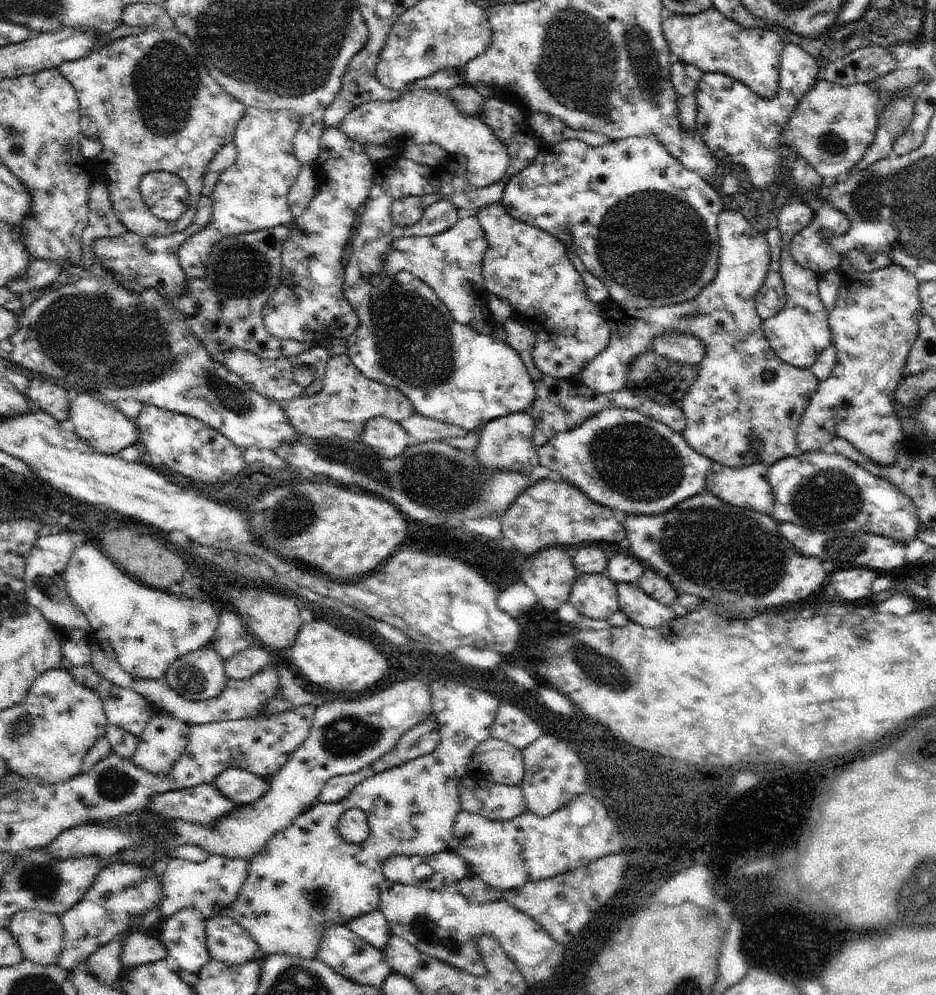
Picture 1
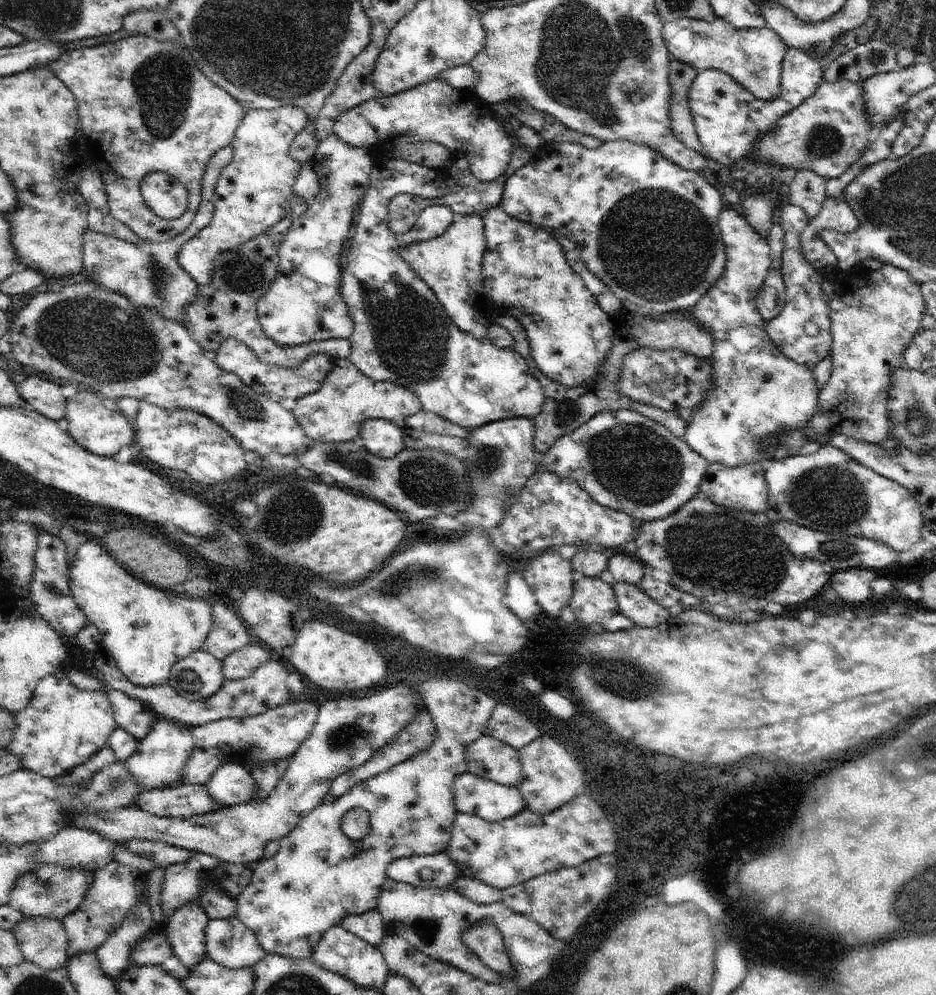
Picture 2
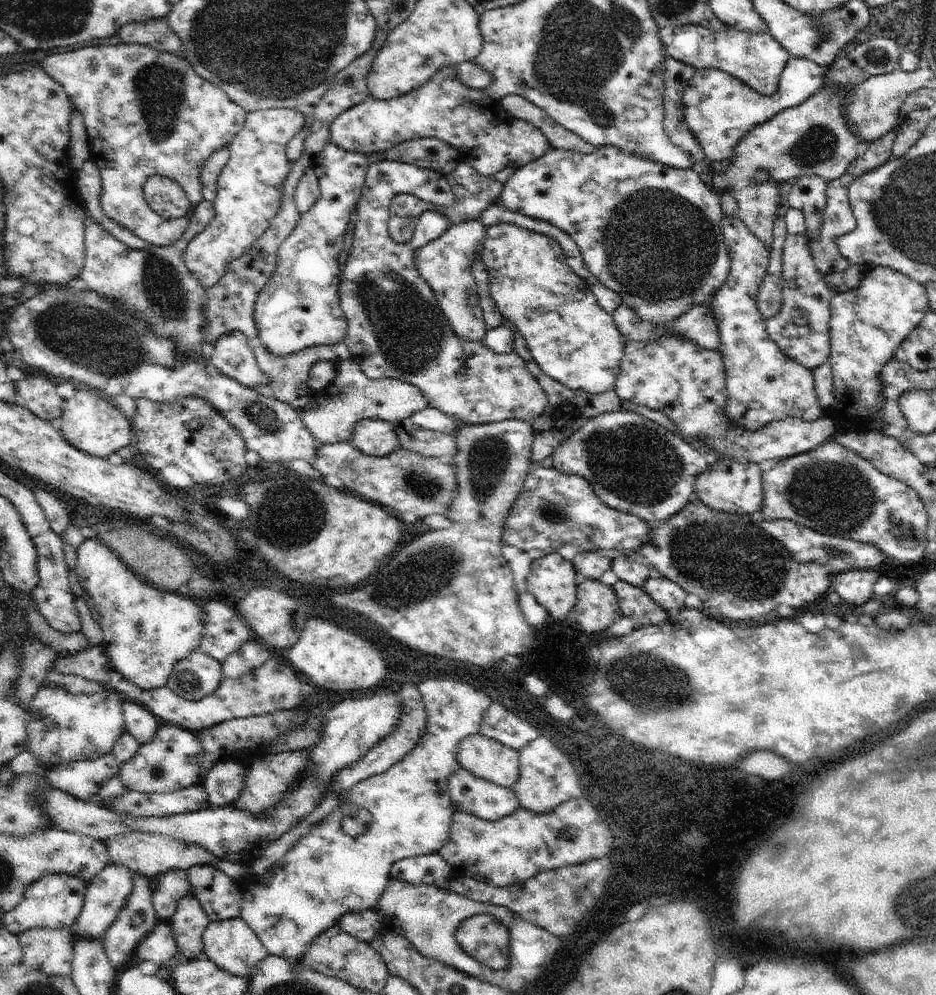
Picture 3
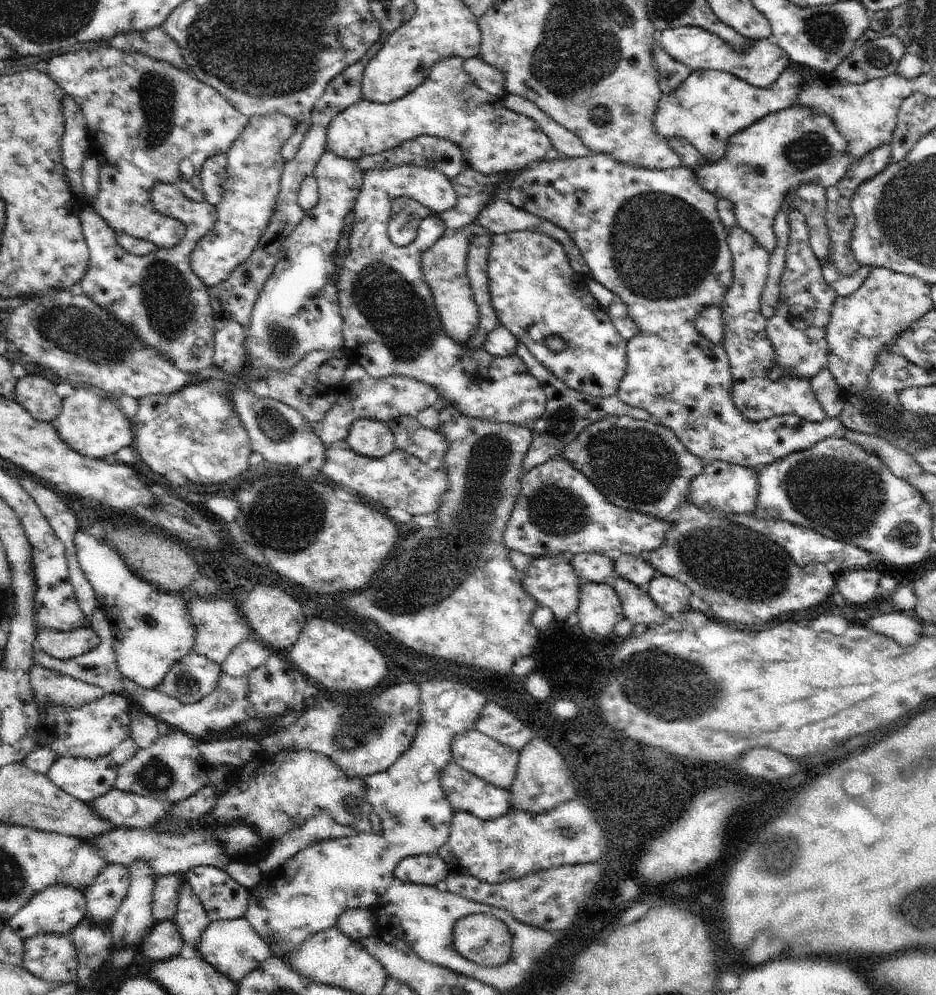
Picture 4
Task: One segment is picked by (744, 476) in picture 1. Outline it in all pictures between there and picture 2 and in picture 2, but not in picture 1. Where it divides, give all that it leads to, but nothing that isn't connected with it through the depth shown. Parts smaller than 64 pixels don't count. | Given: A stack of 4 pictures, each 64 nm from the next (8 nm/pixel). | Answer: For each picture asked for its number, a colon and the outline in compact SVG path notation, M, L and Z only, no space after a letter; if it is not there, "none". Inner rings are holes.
2: M711 464L705 472L705 478L699 482L699 492L695 494L701 500L709 500L721 508L735 510L735 512L751 512L751 514L765 514L767 510L767 484L765 484L765 466L763 464L745 464L745 466L725 466L725 464Z

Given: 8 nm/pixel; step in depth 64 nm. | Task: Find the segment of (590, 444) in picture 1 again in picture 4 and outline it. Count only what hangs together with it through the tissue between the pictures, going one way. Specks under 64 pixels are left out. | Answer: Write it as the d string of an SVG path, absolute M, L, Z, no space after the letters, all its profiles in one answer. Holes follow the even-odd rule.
M609 416L587 426L571 444L565 446L561 458L573 462L577 470L581 470L589 478L589 482L593 482L593 486L597 486L597 490L601 490L601 494L605 494L605 498L609 498L613 504L661 520L675 516L675 510L683 506L687 500L689 482L693 482L693 478L697 478L707 466L707 462L689 454L669 428L653 424L649 420L639 422L629 416L621 416L621 418Z

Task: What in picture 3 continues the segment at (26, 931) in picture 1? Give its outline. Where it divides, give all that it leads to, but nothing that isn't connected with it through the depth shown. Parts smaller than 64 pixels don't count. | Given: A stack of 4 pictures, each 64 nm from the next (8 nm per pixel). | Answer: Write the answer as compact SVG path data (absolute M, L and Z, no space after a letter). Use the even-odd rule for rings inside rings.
M31 928L19 934L25 946L25 964L53 978L73 978L75 936L71 928Z

